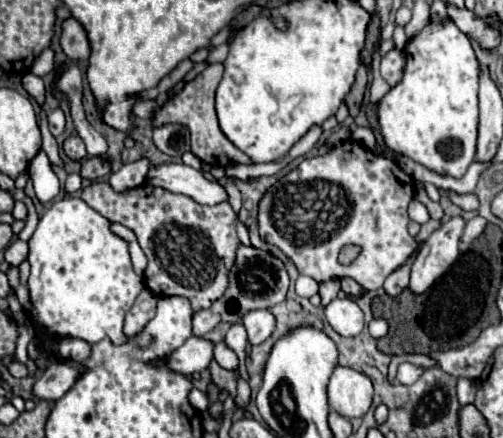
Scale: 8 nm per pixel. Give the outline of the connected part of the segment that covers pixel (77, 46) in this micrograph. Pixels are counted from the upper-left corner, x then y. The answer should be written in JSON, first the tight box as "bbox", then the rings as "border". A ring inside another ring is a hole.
{"bbox":[60,18,90,60],"border":[[[70,18],[62,24],[62,38],[60,38],[62,50],[70,60],[88,60],[90,58],[90,42],[84,26]]]}

